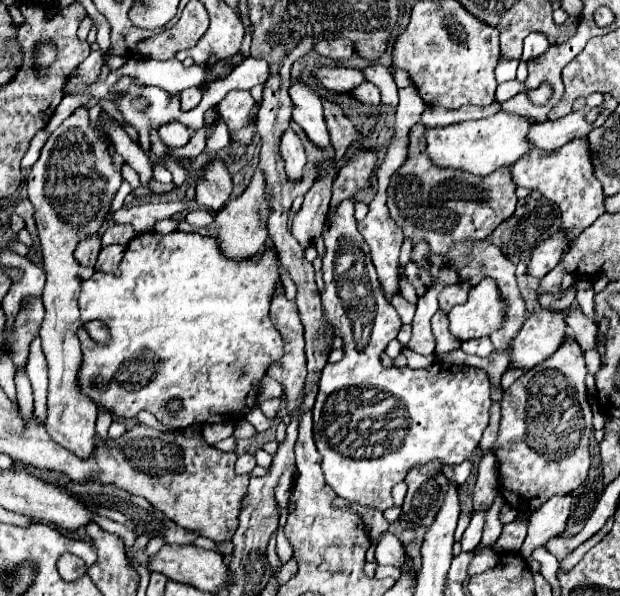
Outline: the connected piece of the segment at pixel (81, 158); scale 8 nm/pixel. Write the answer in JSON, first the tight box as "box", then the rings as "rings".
{"box":[26,106,124,456],"rings":[[[84,106],[76,108],[74,114],[64,120],[58,130],[50,134],[42,146],[38,162],[32,166],[32,172],[26,180],[28,198],[34,206],[34,218],[38,220],[46,286],[44,286],[44,308],[46,316],[40,328],[42,350],[48,360],[48,418],[46,430],[54,442],[76,452],[78,456],[88,456],[94,444],[94,422],[96,422],[96,404],[78,384],[78,372],[82,366],[80,340],[76,330],[80,324],[78,296],[80,286],[94,274],[94,268],[80,266],[72,254],[80,240],[90,234],[96,234],[106,220],[106,212],[112,204],[116,190],[122,184],[120,166],[124,158],[116,154],[108,138],[100,140],[90,130],[88,110]]]}

